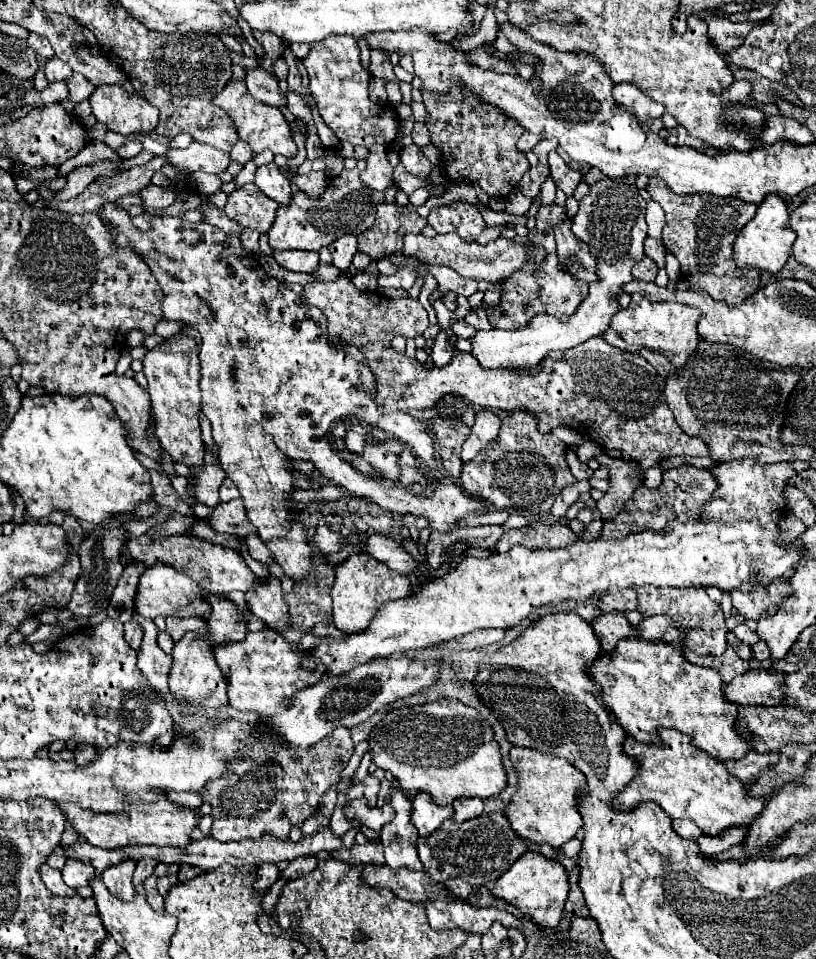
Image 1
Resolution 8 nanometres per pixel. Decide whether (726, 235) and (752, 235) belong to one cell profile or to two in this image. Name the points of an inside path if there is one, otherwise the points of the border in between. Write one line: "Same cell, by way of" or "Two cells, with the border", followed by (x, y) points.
Two cells, with the border (758, 206), (756, 216), (736, 237), (736, 242), (733, 246), (733, 258), (738, 267), (752, 268), (760, 272)

